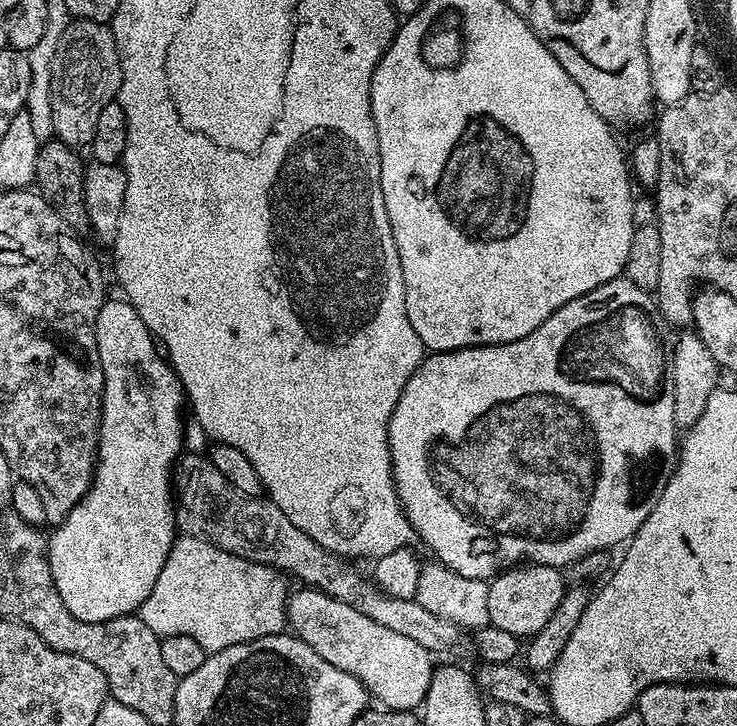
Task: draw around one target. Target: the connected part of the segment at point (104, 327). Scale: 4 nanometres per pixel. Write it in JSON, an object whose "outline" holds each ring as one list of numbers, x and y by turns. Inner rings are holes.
{"outline":[[123,298,105,299,100,307,98,322,96,323,96,341,98,342,98,358,102,362,102,374,104,375,104,393,102,394,102,406,100,407,100,440,96,443,96,470,92,473,92,485,88,487,88,492,80,500,79,504,66,514,66,518,61,524,55,525,51,529,48,541,48,561,50,570,54,578,54,586,66,602,66,610,74,614,82,622,98,622,105,624,108,620,113,620,119,616,131,616,150,598,150,590,154,590,154,582,158,582,158,574,162,574,162,566,172,549,172,543,178,539,178,529,176,526,176,505,174,503,174,469,182,455,180,447,184,444,184,420,180,417,180,411,185,411,186,397,184,387,180,384,180,379,176,377,176,371,162,355,157,341,154,339,146,322,138,318,134,306]]}

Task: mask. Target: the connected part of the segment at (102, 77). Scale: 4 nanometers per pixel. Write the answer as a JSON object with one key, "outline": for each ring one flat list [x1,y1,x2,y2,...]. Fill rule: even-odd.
{"outline":[[72,18,61,34,50,68,55,139,80,150,91,145,98,114,119,97,122,70,116,39,108,24]]}

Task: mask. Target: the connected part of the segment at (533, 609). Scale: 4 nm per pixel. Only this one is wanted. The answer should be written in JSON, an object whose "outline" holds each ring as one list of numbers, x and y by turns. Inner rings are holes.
{"outline":[[521,563,519,566,503,569,492,577,486,594,486,607,490,610,488,622,498,630,507,630,521,638,530,638,546,622,550,622,550,614,558,610,558,602,562,602,566,581,563,571,545,564]]}

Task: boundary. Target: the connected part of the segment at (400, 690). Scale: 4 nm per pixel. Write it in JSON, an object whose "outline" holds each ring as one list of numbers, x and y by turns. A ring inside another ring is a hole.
{"outline":[[313,587,298,588,289,595,286,624,299,640,326,658,330,666,354,674,385,709,416,710,423,705,434,671,433,653,413,639,374,622,346,602,333,600]]}

